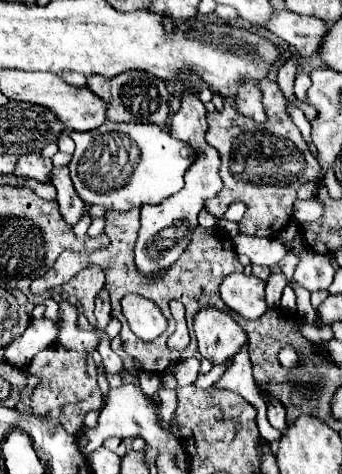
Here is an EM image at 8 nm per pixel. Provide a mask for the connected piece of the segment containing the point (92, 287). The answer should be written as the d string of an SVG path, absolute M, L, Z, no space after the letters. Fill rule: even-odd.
M88 266L84 272L80 272L80 298L76 298L82 306L82 314L90 320L92 326L96 326L94 318L94 298L104 288L104 272L100 266ZM96 276L96 280L94 280Z

